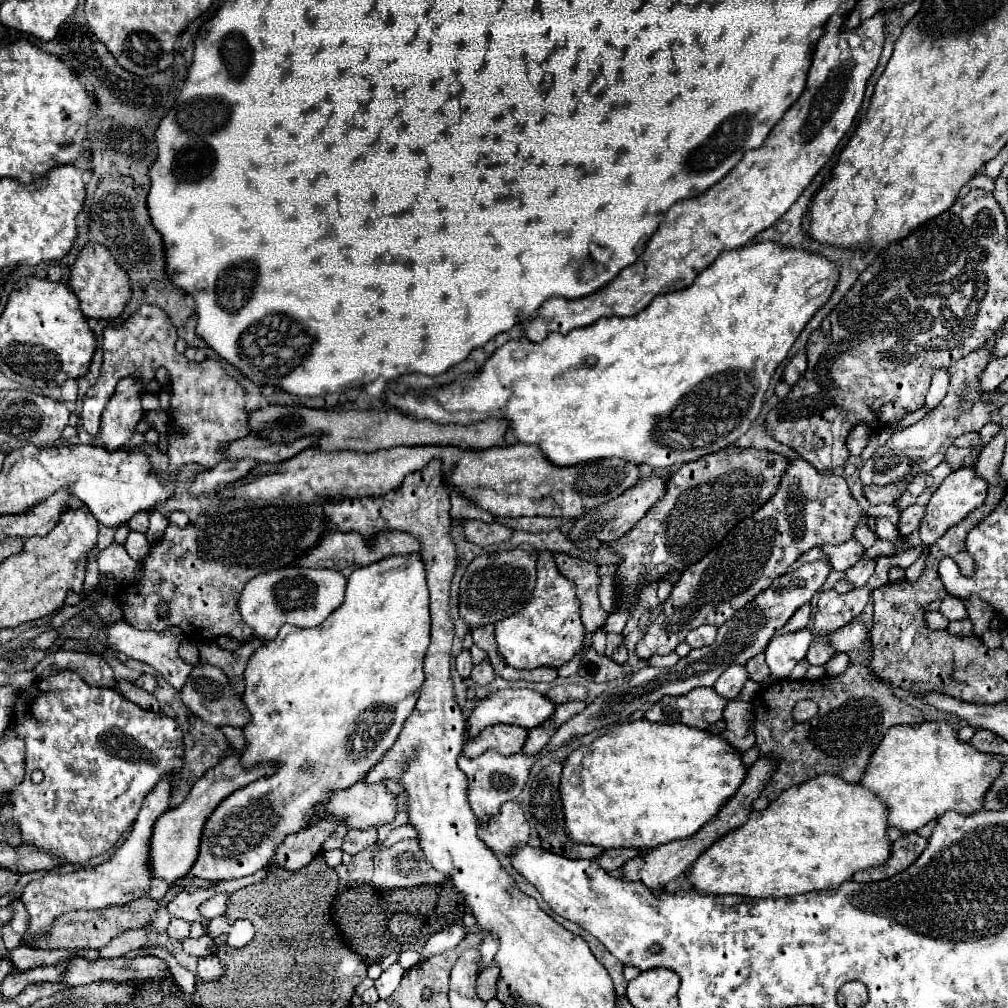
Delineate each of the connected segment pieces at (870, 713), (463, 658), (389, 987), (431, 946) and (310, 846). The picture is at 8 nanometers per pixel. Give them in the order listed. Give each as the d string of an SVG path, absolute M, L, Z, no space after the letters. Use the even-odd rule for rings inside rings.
M850 664L840 676L822 676L820 680L778 680L756 696L758 704L754 702L752 706L756 748L760 756L774 754L776 762L776 770L762 792L766 800L774 800L786 788L798 786L820 774L840 774L842 780L856 784L870 754L890 726L920 724L924 720L918 708L896 698L866 666L858 664ZM806 698L818 702L820 712L812 720L798 724L792 720L792 706Z
M462 650L456 658L456 672L462 676L462 678L468 678L470 676L470 670L472 670L472 660L470 660L470 652Z
M396 962L396 964L392 964L390 968L386 968L386 970L380 974L378 980L374 980L374 988L378 990L378 994L380 994L382 1000L386 1000L386 998L398 988L402 974L404 974L404 970L402 970L402 966Z
M450 926L438 934L434 934L422 948L422 954L420 954L420 962L434 956L434 954L442 954L446 950L452 950L454 946L458 946L464 938L464 928L462 926Z
M334 816L322 818L316 824L312 824L310 828L304 828L292 836L288 836L284 840L284 844L280 846L276 858L272 860L274 868L288 868L288 870L296 870L306 866L320 850L324 840L336 830L338 820Z

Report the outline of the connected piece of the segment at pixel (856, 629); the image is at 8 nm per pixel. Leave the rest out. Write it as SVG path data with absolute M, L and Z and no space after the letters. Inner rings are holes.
M854 618L854 622L848 622L846 626L830 632L824 636L828 646L832 648L832 656L842 652L870 652L872 638L870 638L870 626L866 626L860 618Z

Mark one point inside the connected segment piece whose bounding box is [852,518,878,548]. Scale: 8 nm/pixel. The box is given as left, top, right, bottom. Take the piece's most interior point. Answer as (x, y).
(862, 533)

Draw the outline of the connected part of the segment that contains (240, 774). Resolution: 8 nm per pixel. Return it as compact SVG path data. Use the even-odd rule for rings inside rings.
M238 754L228 756L226 760L222 760L218 766L214 766L212 770L208 770L190 790L190 794L186 796L186 800L176 806L166 810L158 822L154 824L152 836L150 836L150 856L148 856L148 866L154 878L162 878L168 884L172 884L174 880L186 876L192 868L192 864L196 862L198 856L198 846L200 846L200 836L202 836L202 826L206 822L206 818L212 814L212 810L226 798L230 796L234 790L264 778L268 774L272 774L274 770L270 766L256 766L252 770L244 770L238 764Z

